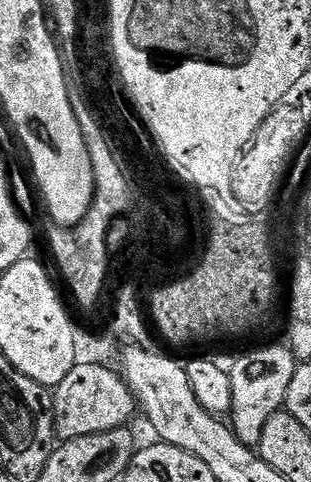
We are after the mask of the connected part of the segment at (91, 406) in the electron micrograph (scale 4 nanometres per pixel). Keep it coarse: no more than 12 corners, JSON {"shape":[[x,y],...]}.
{"shape":[[71,365],[50,400],[65,442],[119,431],[138,404],[111,367]]}

